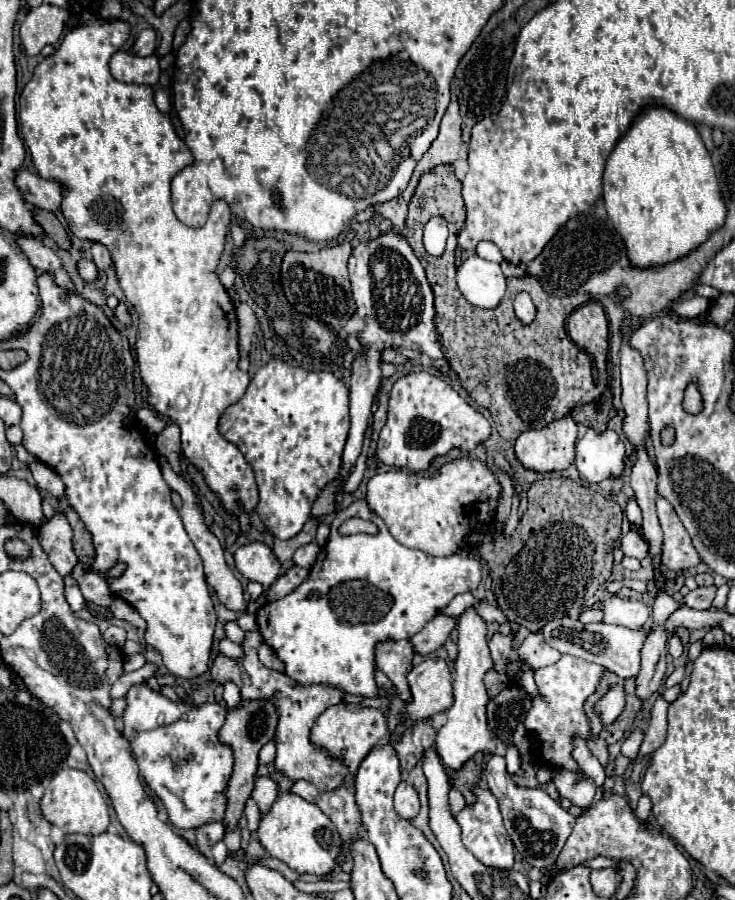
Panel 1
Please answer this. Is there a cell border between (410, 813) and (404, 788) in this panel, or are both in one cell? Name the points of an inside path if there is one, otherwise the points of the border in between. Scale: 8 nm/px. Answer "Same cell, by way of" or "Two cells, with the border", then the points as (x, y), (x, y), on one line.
Same cell, by way of (397, 801)

